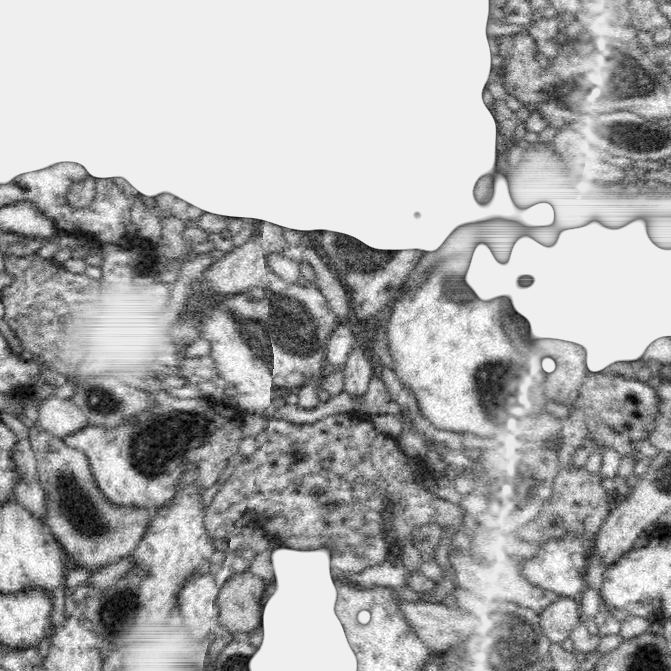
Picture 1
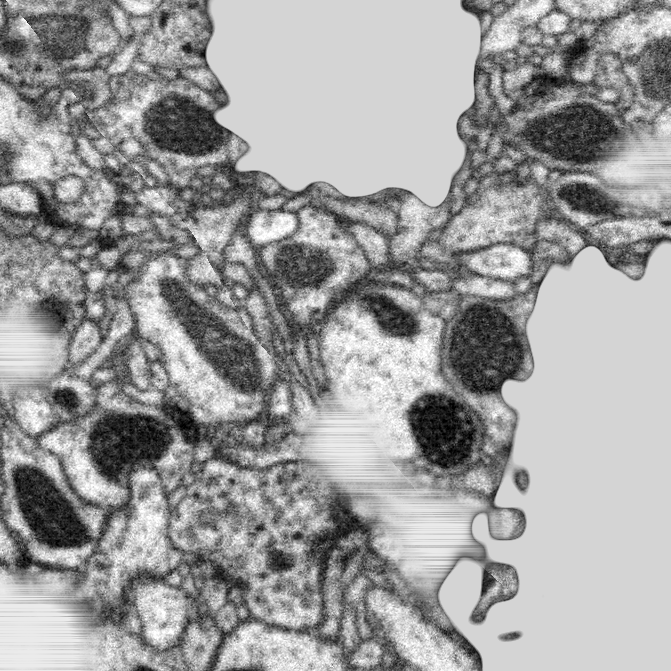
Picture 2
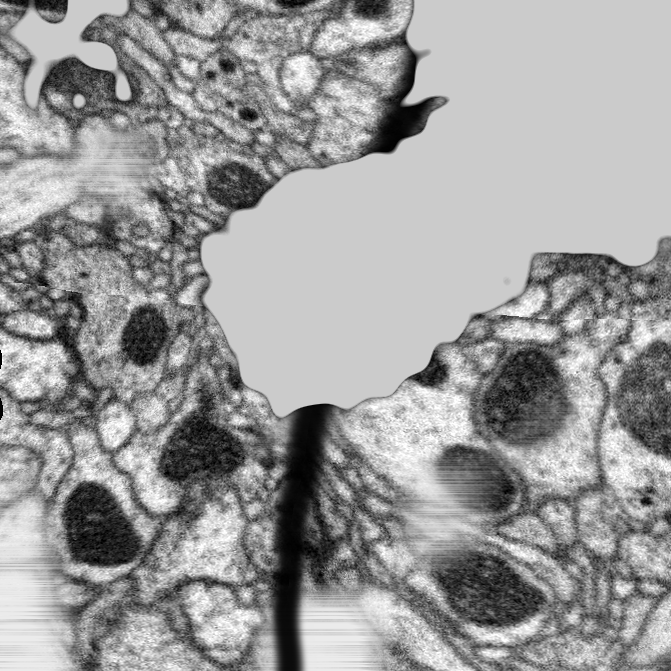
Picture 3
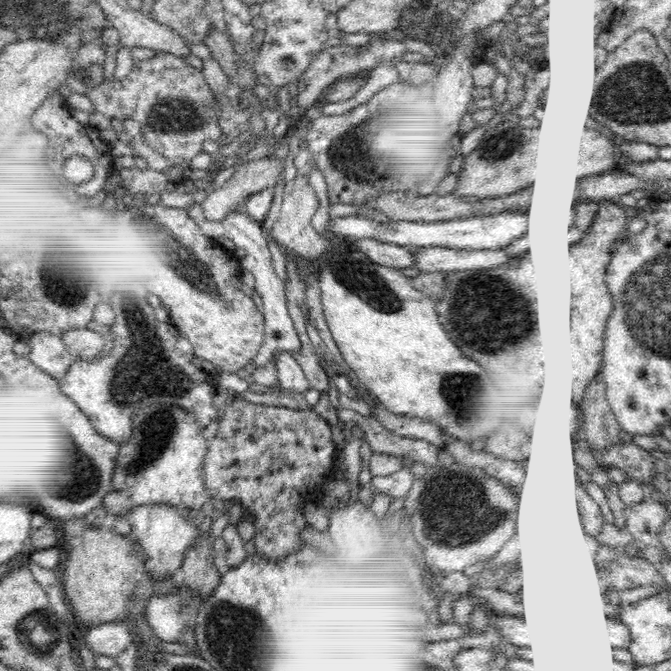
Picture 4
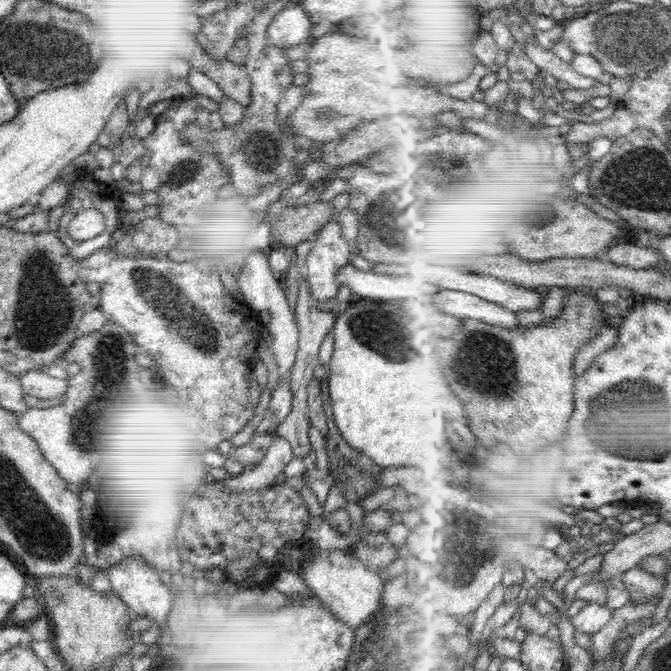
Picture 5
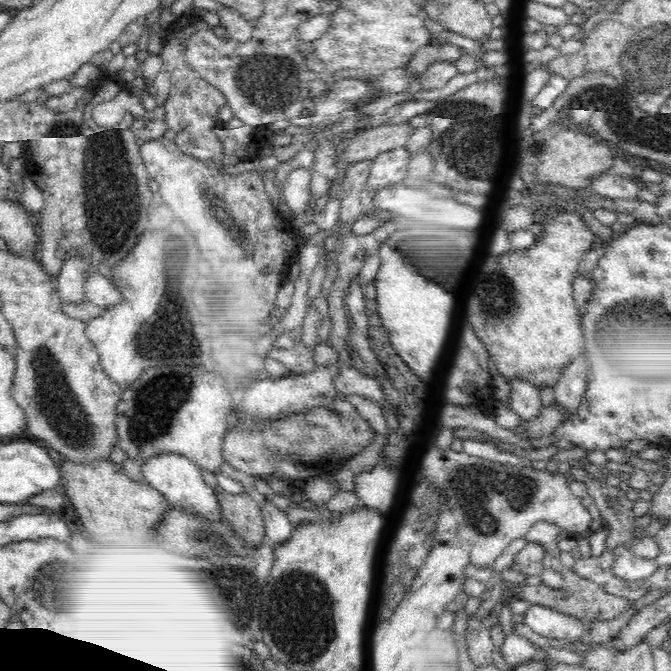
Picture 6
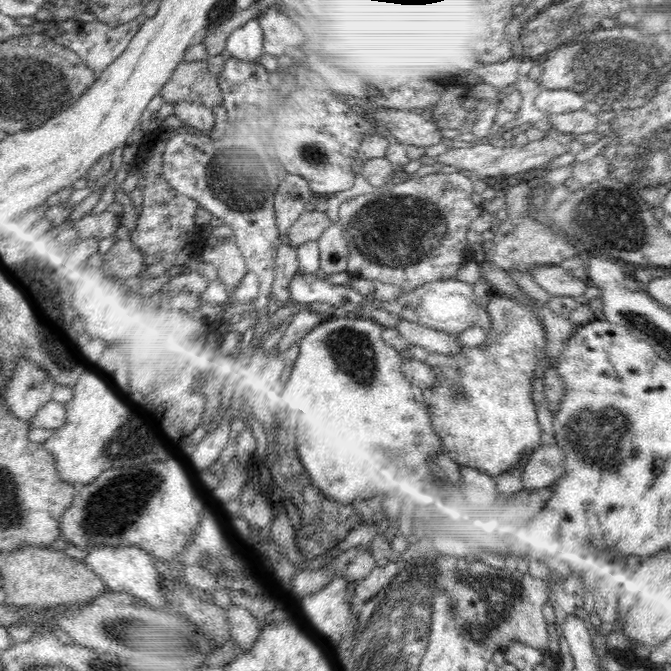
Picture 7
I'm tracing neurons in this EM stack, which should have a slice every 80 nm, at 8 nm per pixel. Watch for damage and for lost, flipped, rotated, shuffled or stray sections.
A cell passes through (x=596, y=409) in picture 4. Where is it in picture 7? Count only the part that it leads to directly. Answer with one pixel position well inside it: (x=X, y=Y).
(x=548, y=463)

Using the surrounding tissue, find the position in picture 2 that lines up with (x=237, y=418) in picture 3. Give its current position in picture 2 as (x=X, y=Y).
(x=161, y=397)

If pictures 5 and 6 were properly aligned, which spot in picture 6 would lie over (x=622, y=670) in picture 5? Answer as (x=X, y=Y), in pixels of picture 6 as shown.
(x=665, y=622)

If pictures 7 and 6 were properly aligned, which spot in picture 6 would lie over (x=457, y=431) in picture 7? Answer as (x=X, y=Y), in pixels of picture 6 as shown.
(x=498, y=329)

